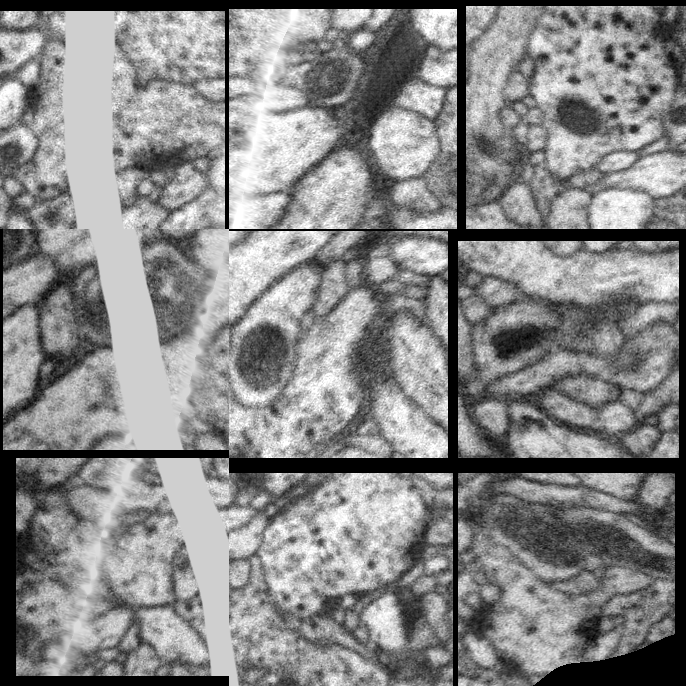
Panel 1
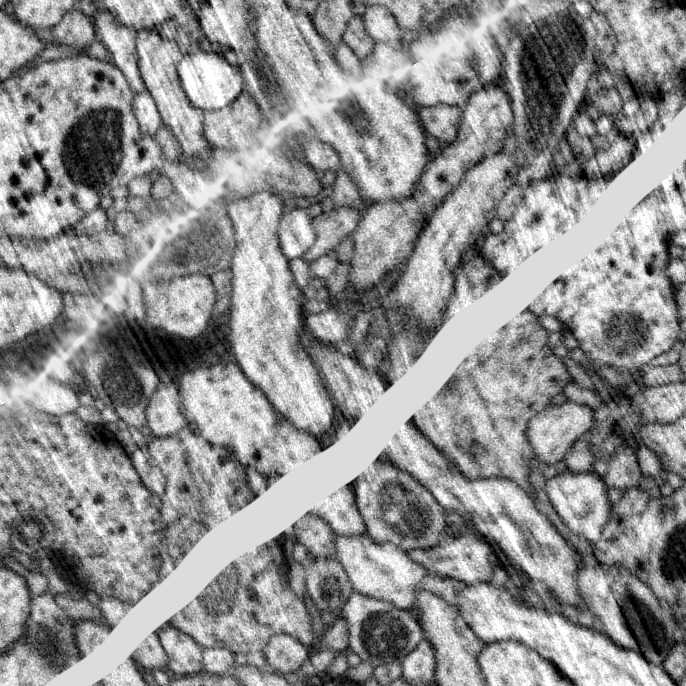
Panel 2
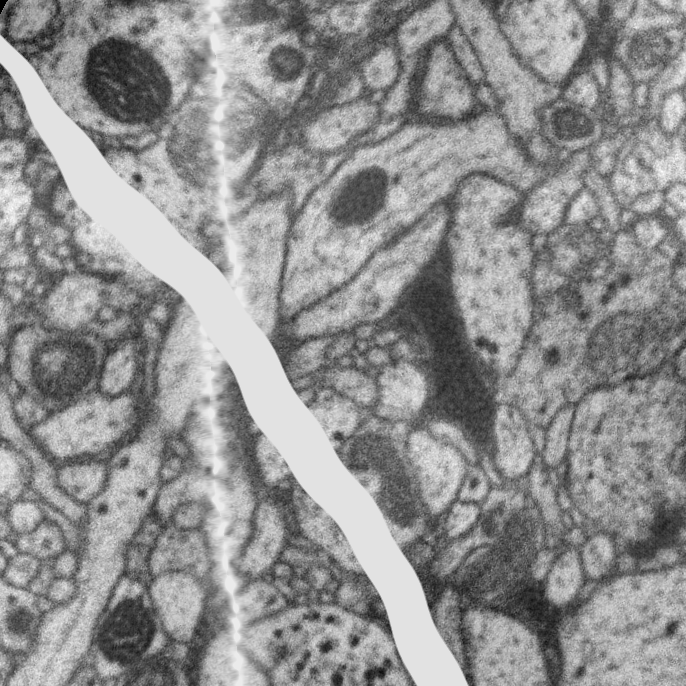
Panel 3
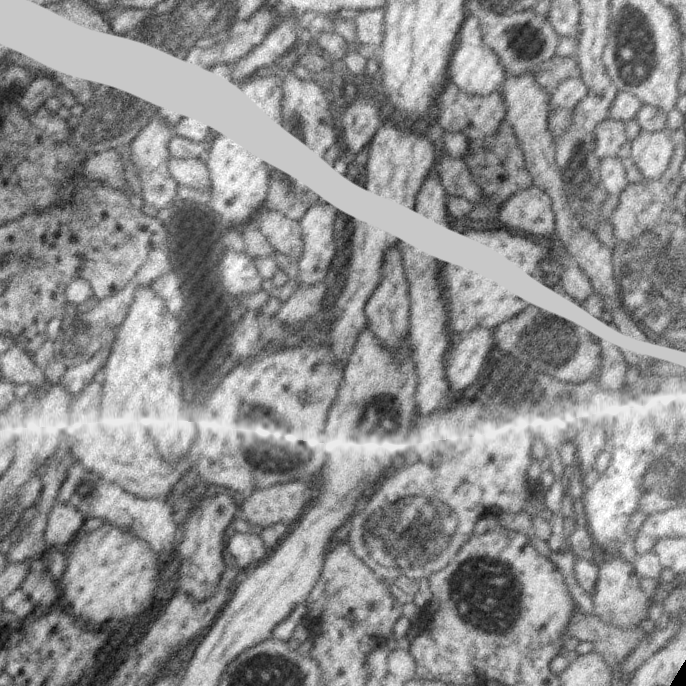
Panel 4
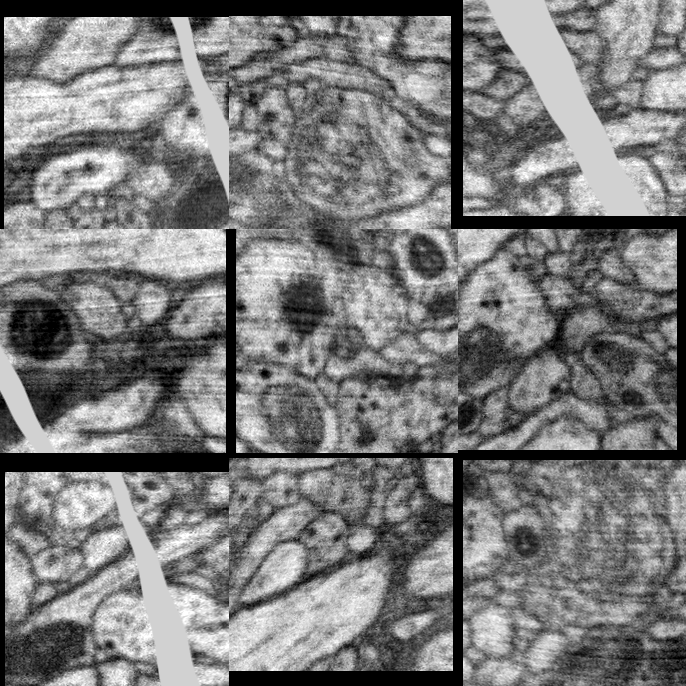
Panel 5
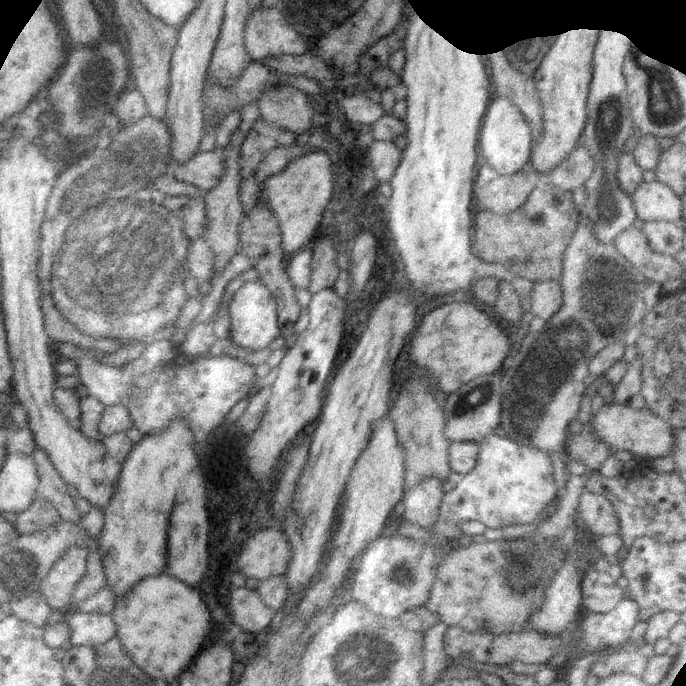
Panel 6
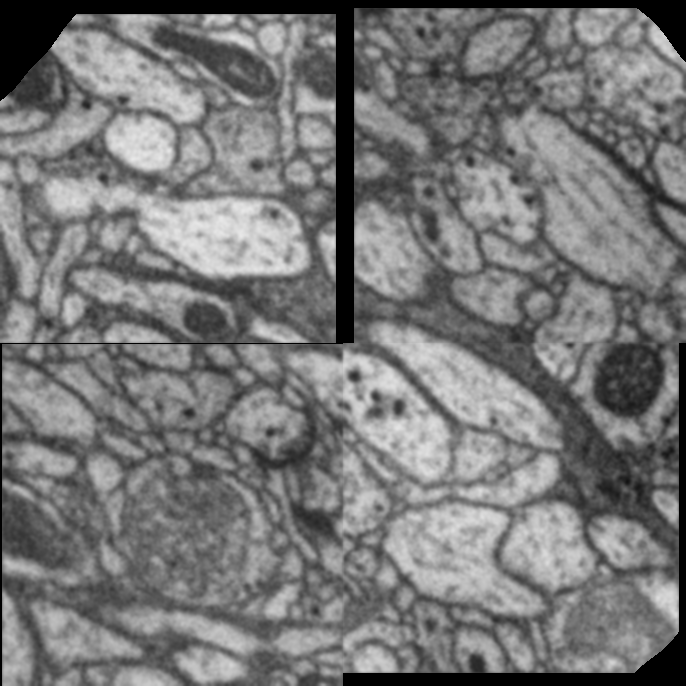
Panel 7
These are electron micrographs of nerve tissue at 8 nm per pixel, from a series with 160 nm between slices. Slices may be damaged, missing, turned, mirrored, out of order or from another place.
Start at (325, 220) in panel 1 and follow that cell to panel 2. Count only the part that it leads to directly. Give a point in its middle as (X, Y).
(496, 509)

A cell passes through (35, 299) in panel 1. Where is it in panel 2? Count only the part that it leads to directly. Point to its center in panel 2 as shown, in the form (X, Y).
(454, 644)

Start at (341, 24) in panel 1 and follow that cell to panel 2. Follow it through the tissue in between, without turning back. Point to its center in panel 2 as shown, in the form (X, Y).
(54, 399)

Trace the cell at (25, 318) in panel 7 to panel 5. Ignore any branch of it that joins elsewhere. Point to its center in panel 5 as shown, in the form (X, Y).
(543, 378)

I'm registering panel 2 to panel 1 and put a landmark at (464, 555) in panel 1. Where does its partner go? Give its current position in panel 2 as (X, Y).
(590, 112)

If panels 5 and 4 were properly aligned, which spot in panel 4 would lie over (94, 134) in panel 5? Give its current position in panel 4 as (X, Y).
(321, 306)

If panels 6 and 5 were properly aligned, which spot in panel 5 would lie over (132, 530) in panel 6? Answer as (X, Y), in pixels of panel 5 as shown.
(159, 447)

